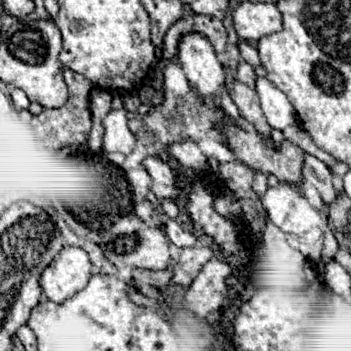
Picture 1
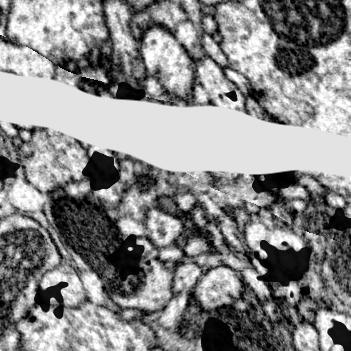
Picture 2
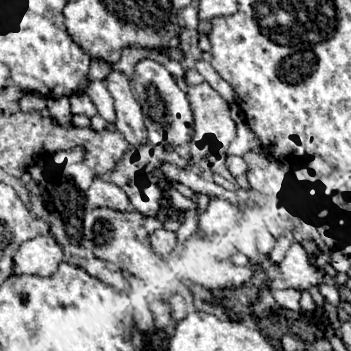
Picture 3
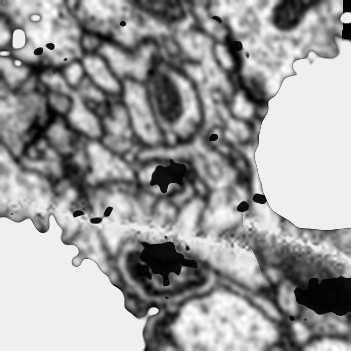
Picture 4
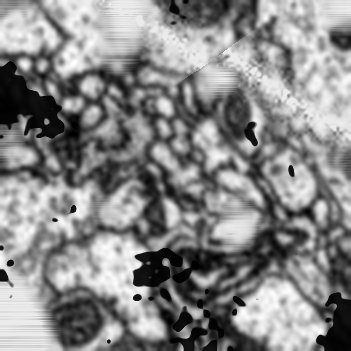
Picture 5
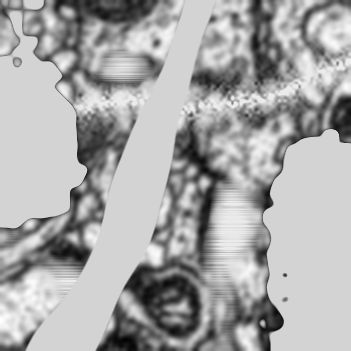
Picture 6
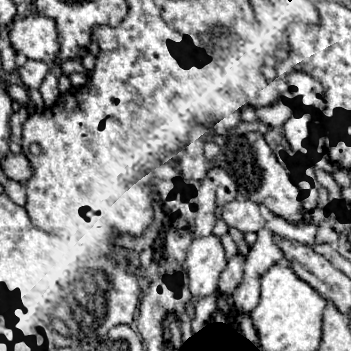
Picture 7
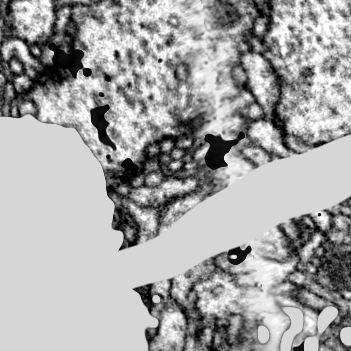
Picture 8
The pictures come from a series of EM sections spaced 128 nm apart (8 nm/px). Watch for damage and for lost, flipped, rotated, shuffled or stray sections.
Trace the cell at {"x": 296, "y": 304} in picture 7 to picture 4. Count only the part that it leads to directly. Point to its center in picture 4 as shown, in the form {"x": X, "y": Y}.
{"x": 222, "y": 337}

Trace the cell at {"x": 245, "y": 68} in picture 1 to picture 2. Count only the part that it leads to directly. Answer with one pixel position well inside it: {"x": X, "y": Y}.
{"x": 213, "y": 47}

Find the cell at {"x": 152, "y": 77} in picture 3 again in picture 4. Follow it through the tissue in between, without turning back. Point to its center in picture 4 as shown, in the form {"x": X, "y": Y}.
{"x": 178, "y": 109}

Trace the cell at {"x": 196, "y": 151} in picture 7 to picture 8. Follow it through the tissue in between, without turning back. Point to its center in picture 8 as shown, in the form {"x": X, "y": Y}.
{"x": 154, "y": 179}

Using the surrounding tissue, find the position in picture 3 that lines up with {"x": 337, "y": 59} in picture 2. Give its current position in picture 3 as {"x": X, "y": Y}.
{"x": 324, "y": 61}

